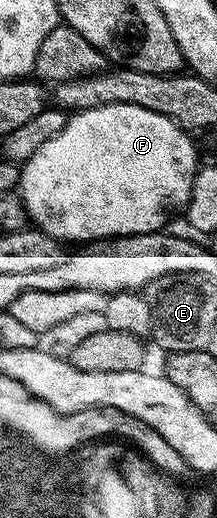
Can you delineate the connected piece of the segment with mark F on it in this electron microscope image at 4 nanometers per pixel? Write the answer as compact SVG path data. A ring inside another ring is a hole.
M131 103L104 105L74 112L66 120L63 131L47 139L47 143L43 143L43 147L39 147L39 151L35 151L35 155L31 155L28 161L20 166L19 196L25 204L25 210L29 212L30 222L48 237L53 237L62 243L97 241L100 237L109 237L108 239L133 237L136 233L156 233L164 230L168 226L165 224L169 221L169 213L175 209L184 210L193 195L193 181L199 172L199 164L197 165L197 145L189 137L192 136L182 129L178 121L171 120L167 115L159 115L159 111L147 111L147 107L135 107Z

